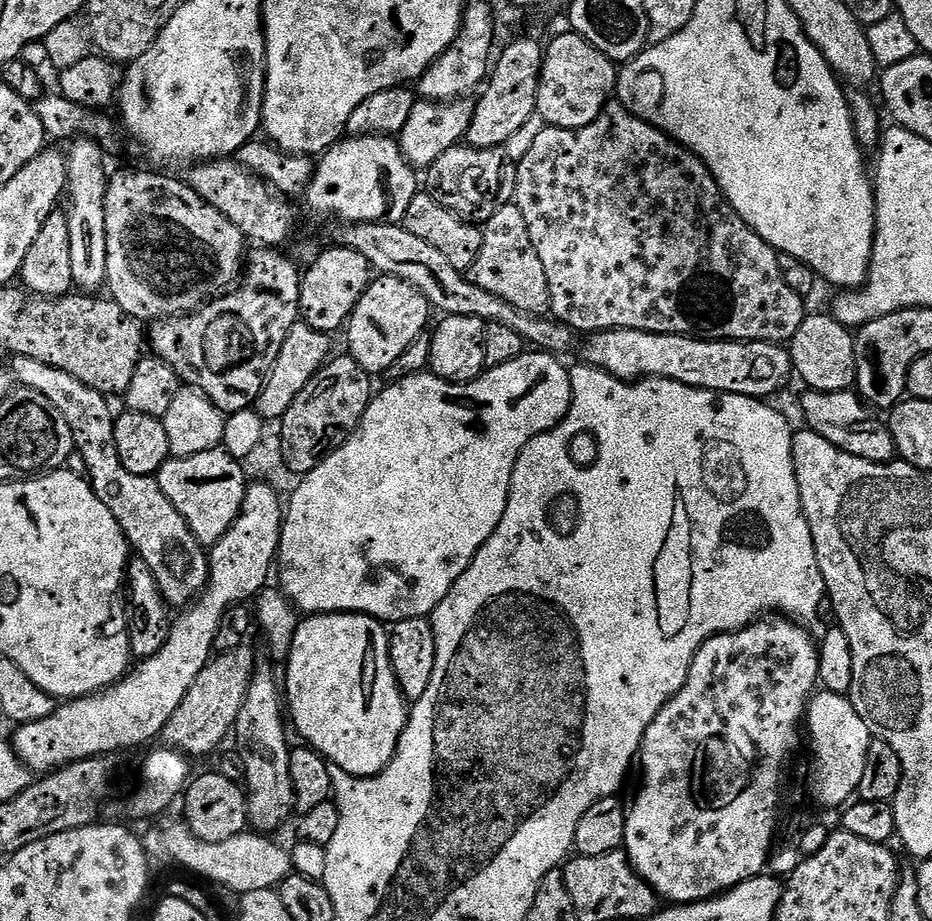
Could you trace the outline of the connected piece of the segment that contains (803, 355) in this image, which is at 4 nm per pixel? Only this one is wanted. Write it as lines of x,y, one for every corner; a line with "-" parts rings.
805,315
802,326
798,326
798,334
790,341
790,351
792,353
792,367
797,377
808,383
807,387
814,392
847,392
856,382
856,341
853,333
840,323
835,315
812,316

